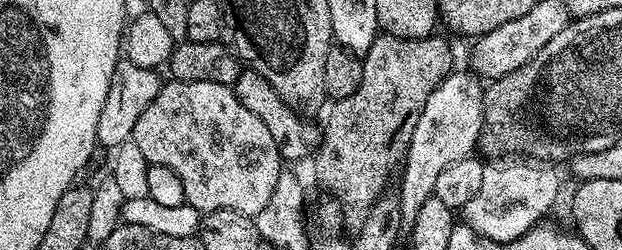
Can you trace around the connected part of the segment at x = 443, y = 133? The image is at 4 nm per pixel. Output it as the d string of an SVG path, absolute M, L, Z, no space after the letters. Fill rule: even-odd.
M457 69L446 75L444 81L431 93L431 97L427 97L423 113L419 113L419 121L411 133L411 141L399 171L399 177L401 175L399 209L402 228L408 229L415 225L415 213L419 213L424 202L434 195L435 180L439 177L439 173L443 173L447 165L472 156L481 138L485 100L483 83L478 76L468 70L465 71Z

